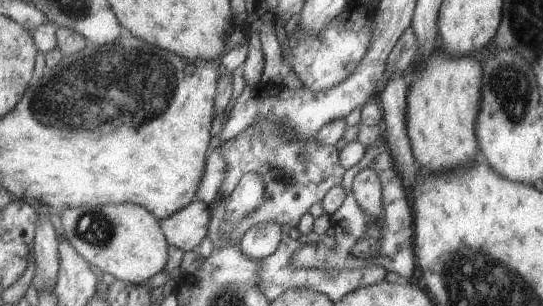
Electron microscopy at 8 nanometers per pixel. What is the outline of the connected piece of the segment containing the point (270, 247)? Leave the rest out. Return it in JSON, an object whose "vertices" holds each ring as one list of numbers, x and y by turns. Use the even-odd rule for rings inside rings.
{"vertices":[[260,222,248,228,238,244,244,258,260,261,272,254,282,239,280,228,276,222]]}

